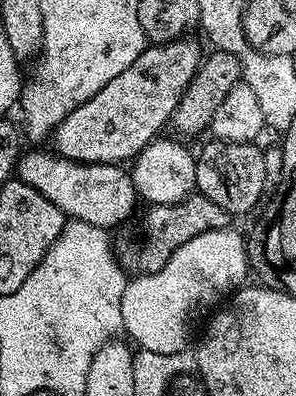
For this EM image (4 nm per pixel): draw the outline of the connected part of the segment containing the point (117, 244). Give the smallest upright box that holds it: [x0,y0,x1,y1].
[112,193,231,277]

